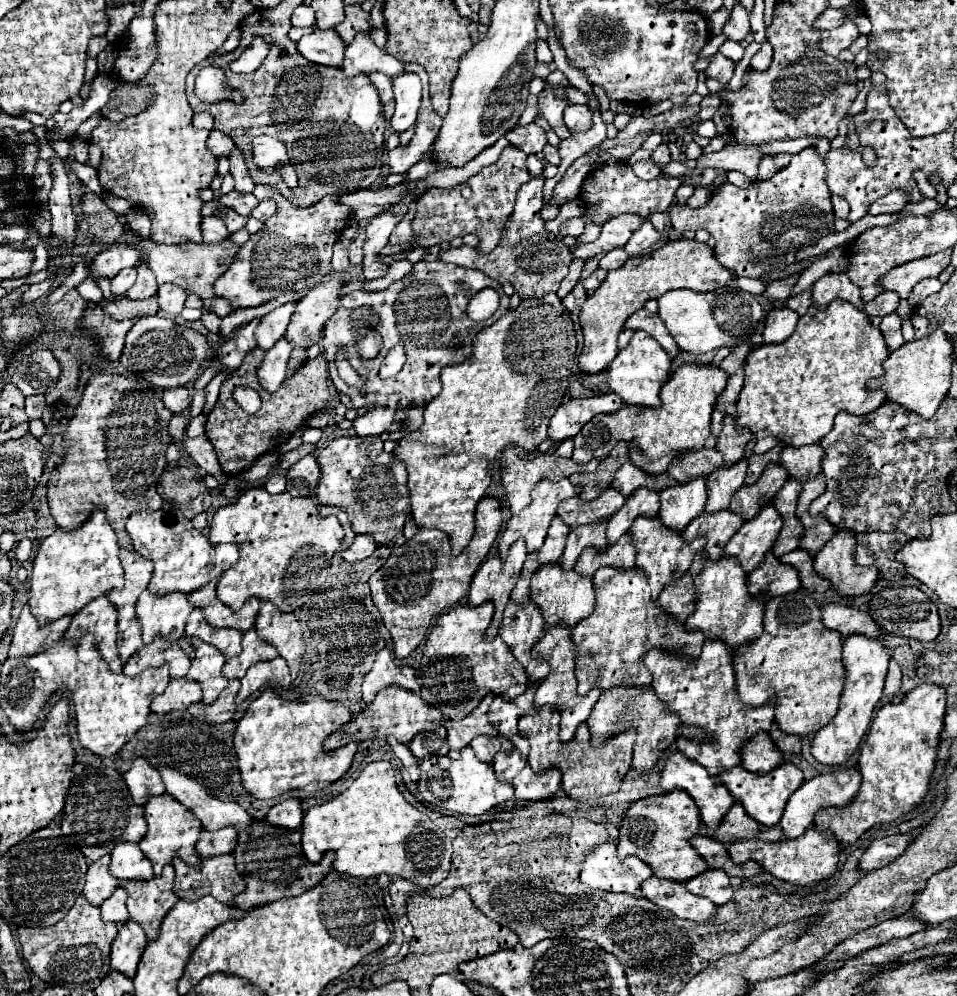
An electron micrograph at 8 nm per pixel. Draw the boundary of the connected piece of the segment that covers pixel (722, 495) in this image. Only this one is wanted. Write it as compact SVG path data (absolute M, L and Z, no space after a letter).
M741 458L741 462L735 462L733 466L719 466L709 474L707 480L707 512L717 512L729 506L729 500L733 492L743 484L747 472L747 460Z

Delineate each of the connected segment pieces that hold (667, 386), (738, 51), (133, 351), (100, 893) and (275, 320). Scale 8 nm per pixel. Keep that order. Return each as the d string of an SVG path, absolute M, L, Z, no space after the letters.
M683 364L669 374L669 380L661 388L661 406L643 408L643 406L623 406L613 414L599 414L591 418L581 432L573 438L575 462L589 462L591 458L603 460L619 440L629 442L631 448L641 450L647 458L657 460L665 454L681 454L685 450L701 450L705 438L709 436L711 412L717 400L717 394L727 384L727 372L713 364Z
M725 40L719 48L719 52L727 58L731 58L733 62L739 62L743 58L743 46L739 42L733 42L733 40Z
M143 316L135 320L133 328L127 334L127 342L121 354L121 364L125 366L127 372L135 372L147 382L161 386L161 388L171 388L171 386L181 386L199 376L203 366L209 362L209 342L203 334L191 328L181 328L179 324L159 318L159 316Z
M101 856L97 862L93 862L87 870L87 882L83 888L83 894L89 902L93 902L93 906L101 906L103 900L107 900L113 890L119 886L117 878L113 878L113 874L109 874L109 856Z
M287 302L283 306L271 310L269 314L265 314L261 318L261 324L259 324L257 332L255 332L257 346L261 346L263 350L273 348L273 344L285 334L293 310L295 310L295 302Z

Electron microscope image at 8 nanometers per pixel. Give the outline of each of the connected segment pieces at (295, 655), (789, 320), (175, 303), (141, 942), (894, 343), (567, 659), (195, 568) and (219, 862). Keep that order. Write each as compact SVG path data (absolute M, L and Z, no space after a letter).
M263 600L255 618L255 628L259 636L273 644L279 650L279 656L287 660L291 676L295 678L305 652L305 640L297 616L293 612L281 612L273 602Z
M791 308L769 310L765 320L765 330L763 330L763 344L783 342L785 338L789 338L789 334L793 334L797 322L799 322L799 314Z
M163 284L159 286L159 306L169 314L169 316L179 316L183 310L183 302L187 298L185 290L181 290L179 286L173 284Z
M135 920L123 922L111 946L111 968L133 978L145 944L147 936L137 922Z
M897 312L893 314L887 314L883 320L881 320L881 326L879 326L885 334L885 342L889 346L889 350L897 350L901 346L903 336L901 336L901 318Z
M551 626L547 628L545 636L535 644L535 654L539 654L541 658L545 658L551 666L551 672L547 676L547 694L541 694L541 686L535 694L535 704L537 706L555 706L559 712L561 712L561 732L559 732L559 740L561 742L569 742L577 730L577 726L581 722L587 720L591 708L595 706L595 702L599 700L599 694L601 690L597 690L597 686L585 694L585 696L579 696L577 690L575 690L575 656L577 656L577 648L573 648L573 638L571 638L571 630L565 630L563 626Z
M165 502L159 510L137 510L127 518L125 530L131 536L133 548L143 556L153 560L155 570L149 588L157 594L169 594L169 592L191 592L201 588L213 578L219 578L227 568L231 568L239 558L239 546L237 544L217 544L213 546L209 538L193 528L191 520L183 516L183 512L171 504Z
M231 854L201 858L201 868L191 868L181 858L173 858L175 886L173 892L185 900L199 900L211 894L215 900L233 906L233 896L245 890L243 878L235 870Z

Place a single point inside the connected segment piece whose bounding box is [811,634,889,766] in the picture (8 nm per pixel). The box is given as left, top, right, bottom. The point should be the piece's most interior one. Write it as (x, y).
(865, 659)

